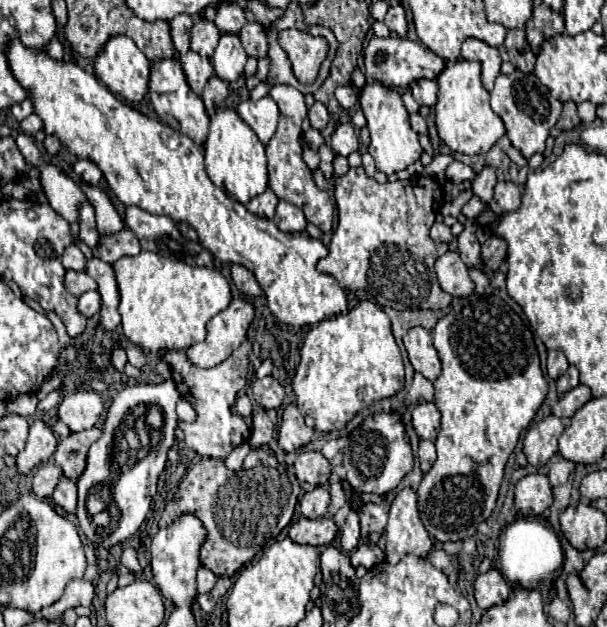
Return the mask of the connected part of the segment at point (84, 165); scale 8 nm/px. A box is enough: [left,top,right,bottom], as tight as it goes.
[73,159,103,185]

